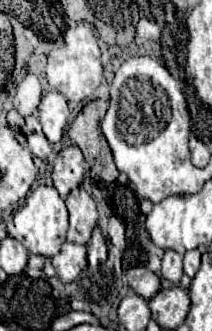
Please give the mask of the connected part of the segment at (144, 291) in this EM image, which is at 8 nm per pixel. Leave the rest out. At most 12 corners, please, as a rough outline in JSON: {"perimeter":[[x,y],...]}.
{"perimeter":[[143,265],[126,273],[132,291],[152,299],[160,277]]}

